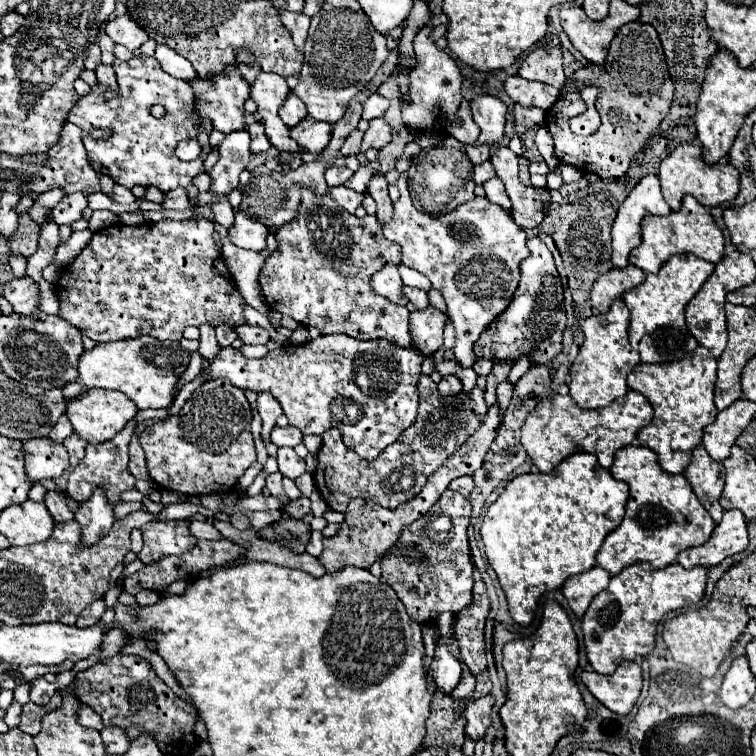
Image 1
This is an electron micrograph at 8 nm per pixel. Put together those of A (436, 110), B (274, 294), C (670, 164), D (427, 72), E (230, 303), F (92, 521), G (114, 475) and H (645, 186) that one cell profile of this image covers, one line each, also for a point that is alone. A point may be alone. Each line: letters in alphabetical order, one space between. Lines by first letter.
A D
B
C
E
F
G
H

